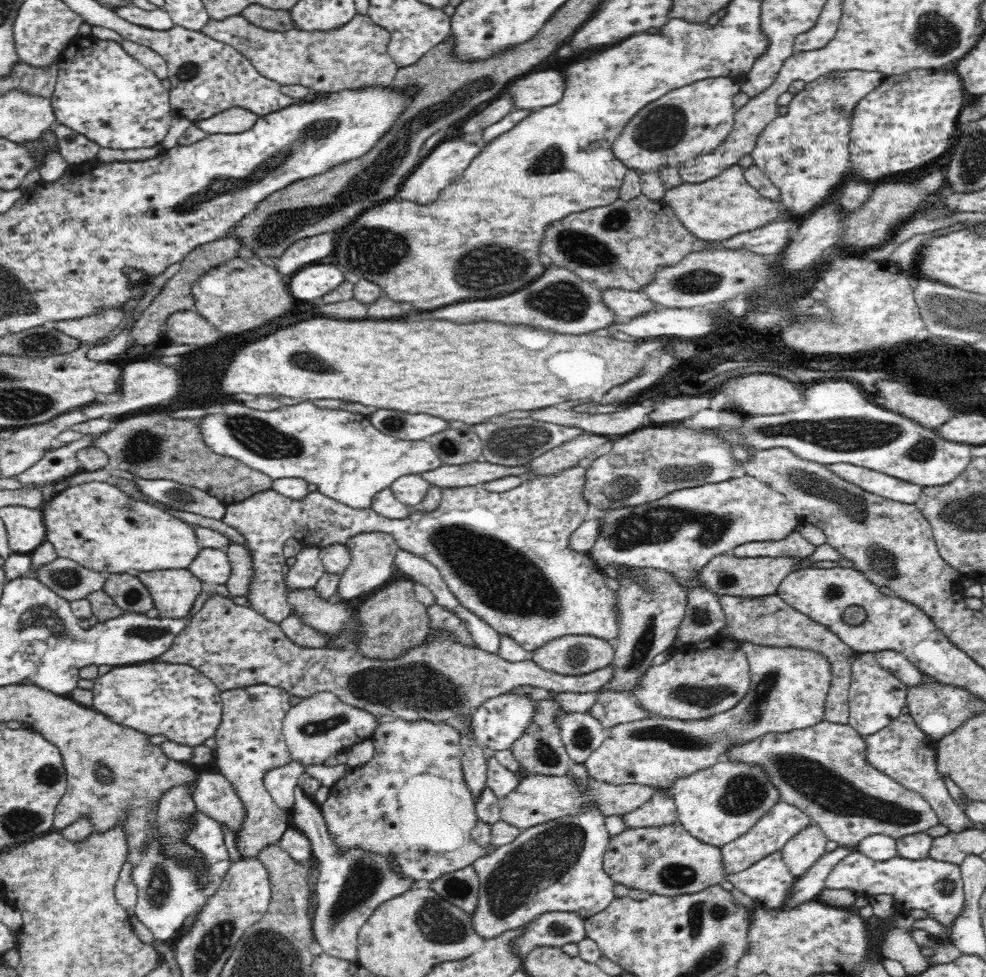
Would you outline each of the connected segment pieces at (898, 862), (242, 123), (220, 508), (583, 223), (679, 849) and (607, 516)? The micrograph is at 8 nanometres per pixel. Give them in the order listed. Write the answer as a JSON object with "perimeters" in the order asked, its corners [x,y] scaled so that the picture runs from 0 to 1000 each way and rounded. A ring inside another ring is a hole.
{"perimeters":[[[[869,870],[862,872],[846,886],[837,903],[838,910],[860,910],[869,915],[887,918],[901,916],[909,925],[911,934],[939,931],[945,940],[965,948],[966,942],[976,933],[979,911],[974,885],[946,878],[925,880],[913,876],[889,881]]],[[[246,111],[226,113],[213,121],[200,124],[200,128],[210,137],[243,137],[254,133],[264,119]]],[[[136,491],[142,503],[154,513],[160,513],[172,521],[187,522],[208,530],[224,532],[231,524],[231,515],[219,511],[209,503],[188,497],[174,491]]],[[[649,198],[638,205],[628,203],[617,211],[608,211],[589,218],[577,219],[570,227],[561,227],[550,246],[548,256],[562,270],[583,278],[591,287],[598,288],[611,298],[624,295],[638,298],[653,297],[663,290],[671,274],[684,272],[697,260],[710,256],[712,246],[702,240],[672,205],[662,205]]],[[[690,843],[635,849],[620,857],[611,877],[611,889],[624,905],[669,917],[704,915],[735,901],[729,867],[709,861]]],[[[749,485],[724,496],[706,497],[686,502],[663,514],[648,518],[611,522],[608,547],[596,569],[609,582],[618,578],[631,578],[645,582],[667,582],[680,586],[688,599],[696,601],[697,621],[692,643],[688,645],[687,658],[695,661],[712,657],[738,644],[738,634],[725,606],[711,594],[711,583],[720,573],[732,567],[740,567],[757,555],[787,554],[794,559],[797,551],[808,544],[811,531],[803,523],[802,516],[779,495],[759,485]]]]}

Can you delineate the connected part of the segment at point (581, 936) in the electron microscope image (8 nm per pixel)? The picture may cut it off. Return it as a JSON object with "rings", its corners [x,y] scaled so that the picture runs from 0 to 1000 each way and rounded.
{"rings":[[[559,933],[543,939],[534,953],[522,962],[526,979],[532,979],[542,968],[572,968],[586,966],[595,959],[593,941],[584,933]]]}

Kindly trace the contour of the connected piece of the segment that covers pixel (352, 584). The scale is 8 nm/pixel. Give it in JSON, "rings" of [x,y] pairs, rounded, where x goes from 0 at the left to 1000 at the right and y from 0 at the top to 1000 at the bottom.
{"rings":[[[387,545],[366,546],[355,549],[350,559],[355,564],[356,575],[349,588],[345,589],[343,608],[347,610],[346,614],[365,612],[377,606],[379,602],[386,602],[396,596],[400,585],[398,581],[400,581],[401,570],[405,563],[402,552],[398,548]]]}

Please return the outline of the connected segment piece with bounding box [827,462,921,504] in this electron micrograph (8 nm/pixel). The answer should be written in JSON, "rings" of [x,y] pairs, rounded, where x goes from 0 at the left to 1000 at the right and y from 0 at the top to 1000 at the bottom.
{"rings":[[[856,473],[839,476],[852,489],[883,506],[916,516],[929,516],[934,508],[934,499],[914,489],[903,487],[876,478],[858,475]]]}

